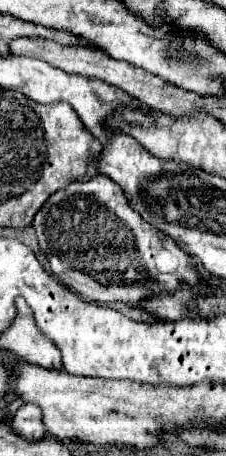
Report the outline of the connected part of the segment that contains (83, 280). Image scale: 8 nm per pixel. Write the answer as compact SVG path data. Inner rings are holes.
M97 174L93 180L89 182L73 182L63 190L57 190L43 206L41 210L35 214L33 220L33 228L37 232L39 238L39 248L41 252L47 256L49 264L51 264L51 272L73 292L77 292L79 296L83 296L85 300L97 300L99 304L109 304L109 302L123 302L129 308L139 308L141 300L151 298L151 294L159 294L159 292L175 292L179 288L183 288L183 284L187 286L209 286L197 272L197 266L193 264L189 254L183 254L183 250L179 250L179 246L165 234L159 232L157 228L151 228L127 202L125 192L119 188L119 184L111 182L107 176ZM135 264L143 264L147 268L143 268L141 272L141 288L133 290L133 288L125 288L125 290L117 290L117 272L121 278L131 280L135 278L137 270Z

